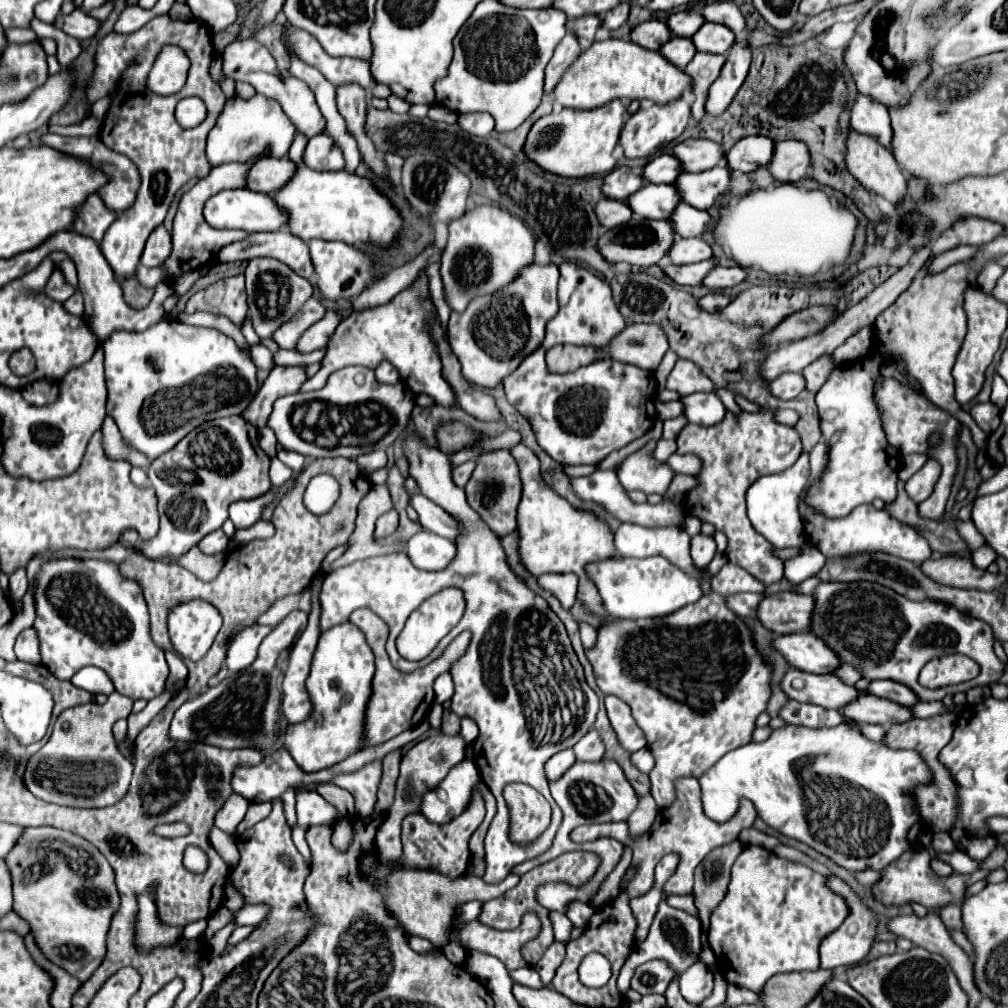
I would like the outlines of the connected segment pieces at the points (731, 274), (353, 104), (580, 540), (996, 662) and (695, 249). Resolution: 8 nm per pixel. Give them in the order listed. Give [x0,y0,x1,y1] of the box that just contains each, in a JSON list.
[[702,266,748,290],[336,82,388,176],[510,444,618,614],[810,582,1006,702],[668,238,712,264]]

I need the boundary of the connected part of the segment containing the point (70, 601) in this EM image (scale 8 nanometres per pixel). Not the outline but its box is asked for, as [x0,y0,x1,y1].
[36,560,168,700]

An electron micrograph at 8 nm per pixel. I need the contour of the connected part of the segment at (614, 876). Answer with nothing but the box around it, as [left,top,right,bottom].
[592,846,632,907]

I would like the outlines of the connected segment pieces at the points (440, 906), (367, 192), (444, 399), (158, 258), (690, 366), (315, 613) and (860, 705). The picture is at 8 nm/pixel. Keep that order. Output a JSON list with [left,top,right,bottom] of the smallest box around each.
[[379,868,520,948],[274,134,402,250],[300,270,456,406],[140,224,172,268],[666,358,714,396],[282,574,323,724],[842,696,914,728]]

